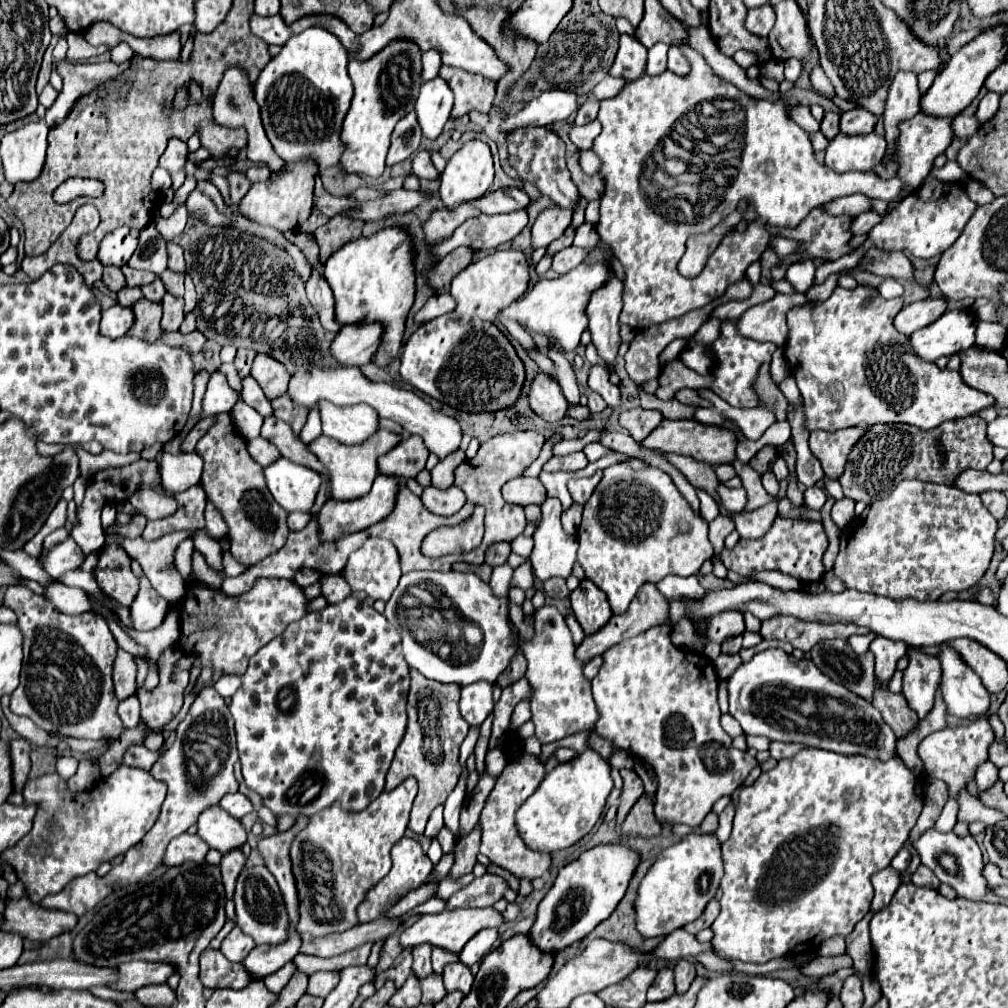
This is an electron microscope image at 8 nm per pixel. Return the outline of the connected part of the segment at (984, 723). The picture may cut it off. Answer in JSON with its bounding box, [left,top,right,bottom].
[919,719,993,831]

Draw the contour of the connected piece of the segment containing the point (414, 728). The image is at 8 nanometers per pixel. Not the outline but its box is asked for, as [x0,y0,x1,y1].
[385,669,469,835]

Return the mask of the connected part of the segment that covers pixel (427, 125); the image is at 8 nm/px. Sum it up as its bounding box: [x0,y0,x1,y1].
[415,77,453,139]

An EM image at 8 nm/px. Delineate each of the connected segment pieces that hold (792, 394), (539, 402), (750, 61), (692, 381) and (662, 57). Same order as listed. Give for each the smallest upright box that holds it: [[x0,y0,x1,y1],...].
[[779,375,801,407],[527,371,569,423],[733,51,757,69],[655,359,713,401],[647,43,667,75]]

